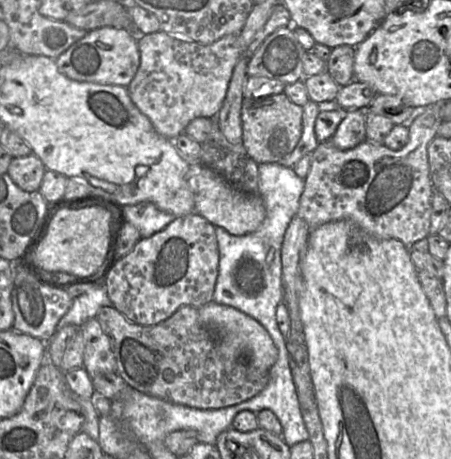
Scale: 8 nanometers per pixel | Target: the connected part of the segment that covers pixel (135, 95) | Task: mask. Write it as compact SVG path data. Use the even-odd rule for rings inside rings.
M158 31L137 36L137 46L139 67L126 89L134 105L150 120L159 135L173 141L193 119L215 119L240 58L237 34L202 45Z

